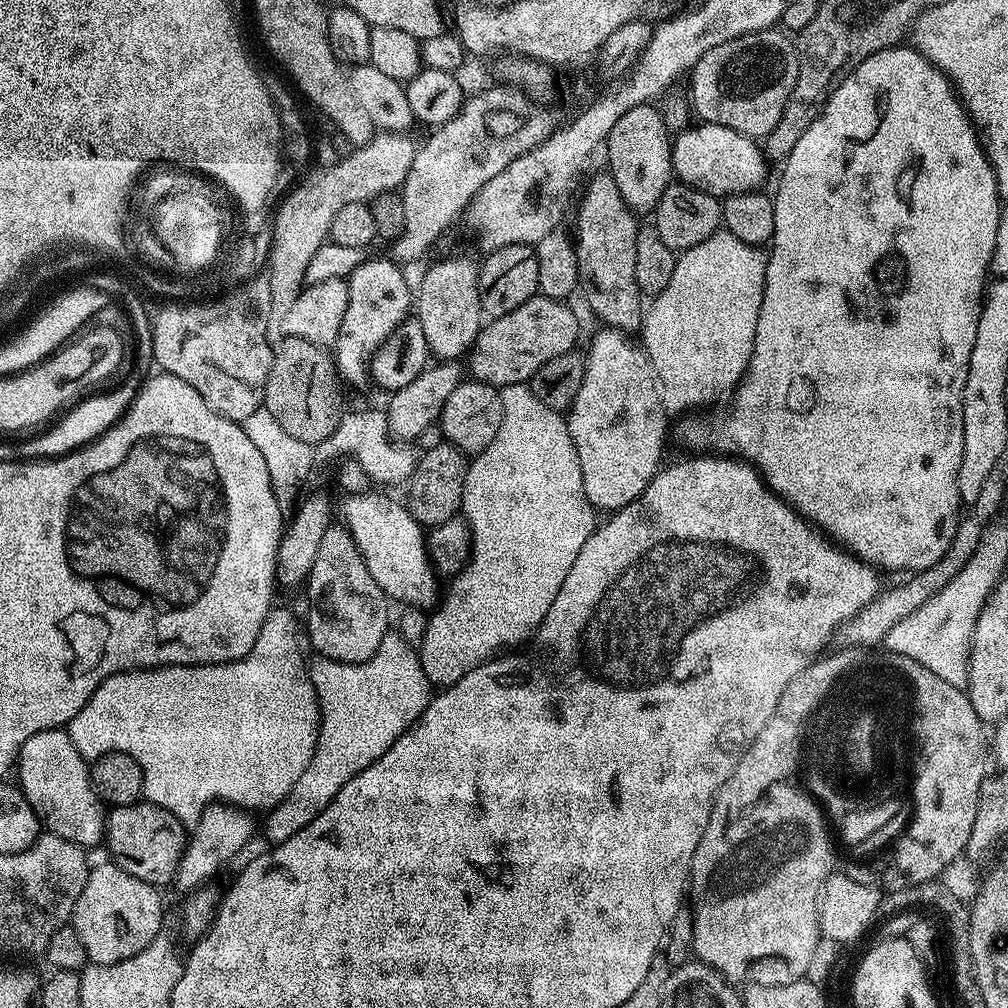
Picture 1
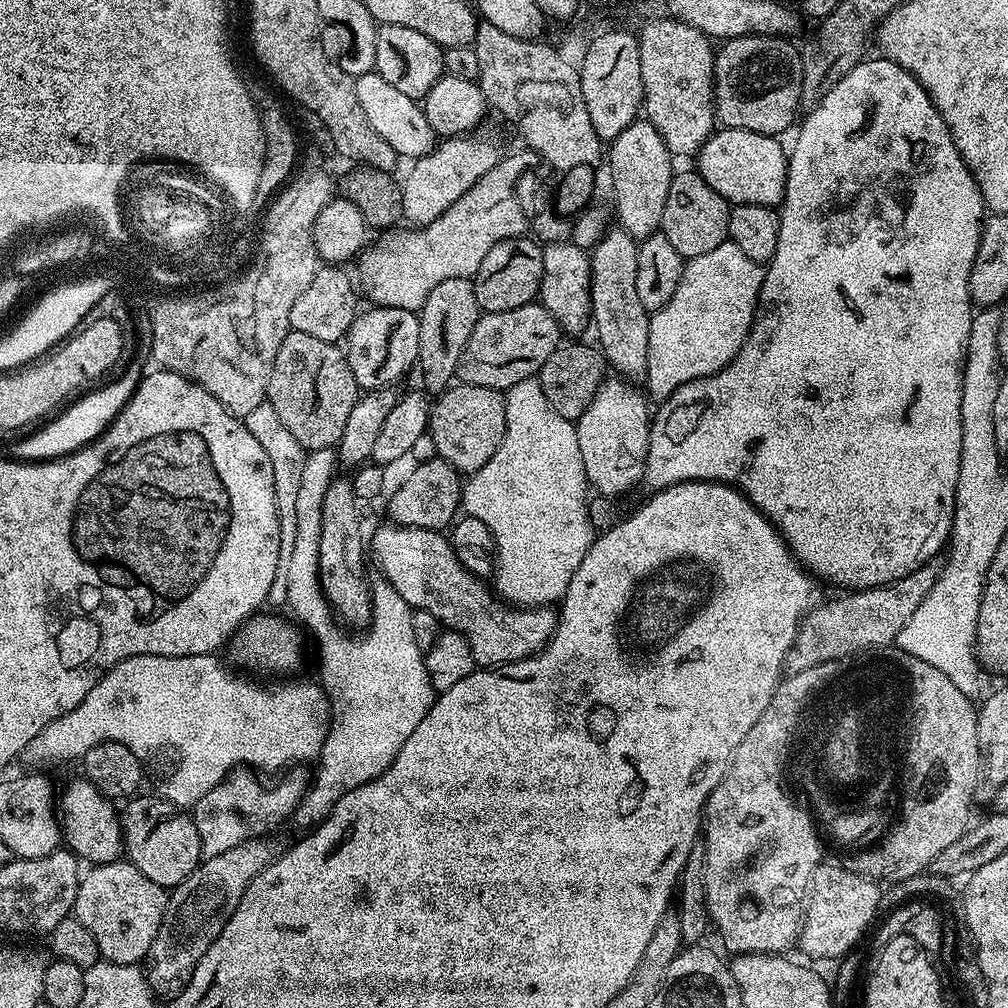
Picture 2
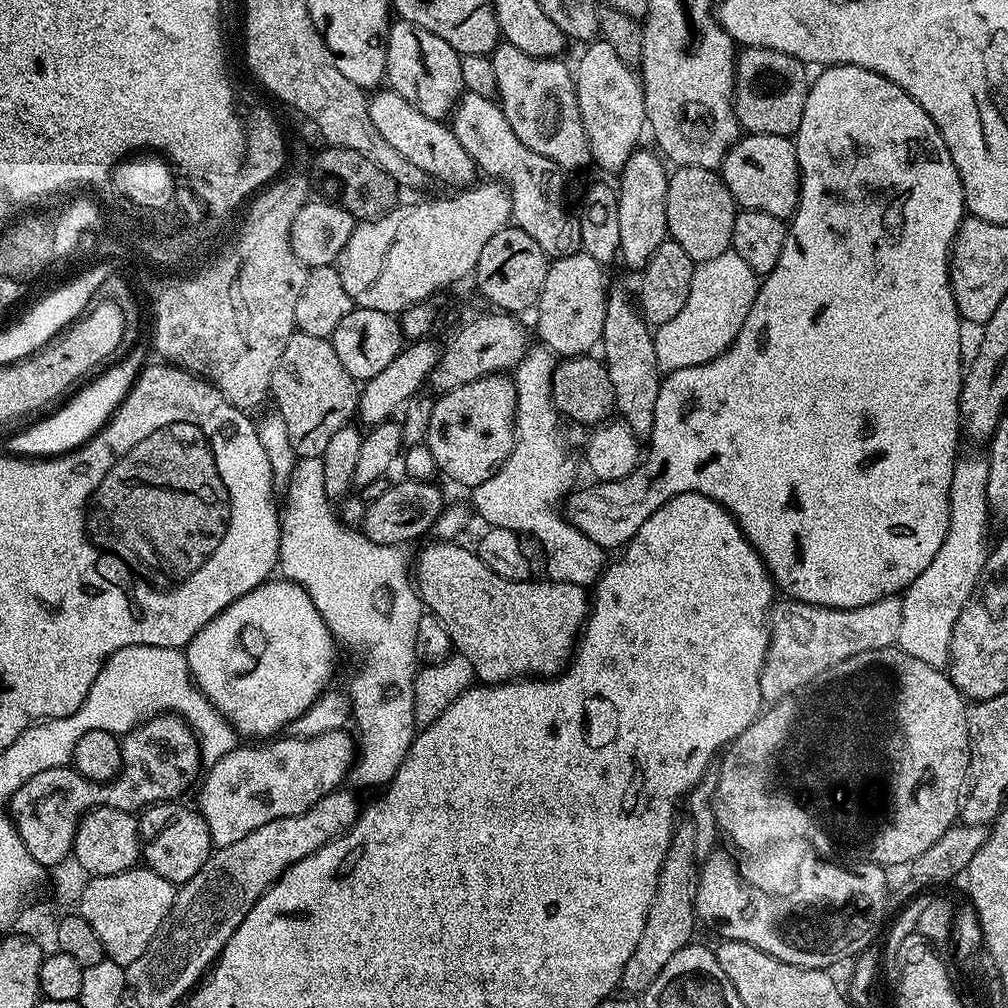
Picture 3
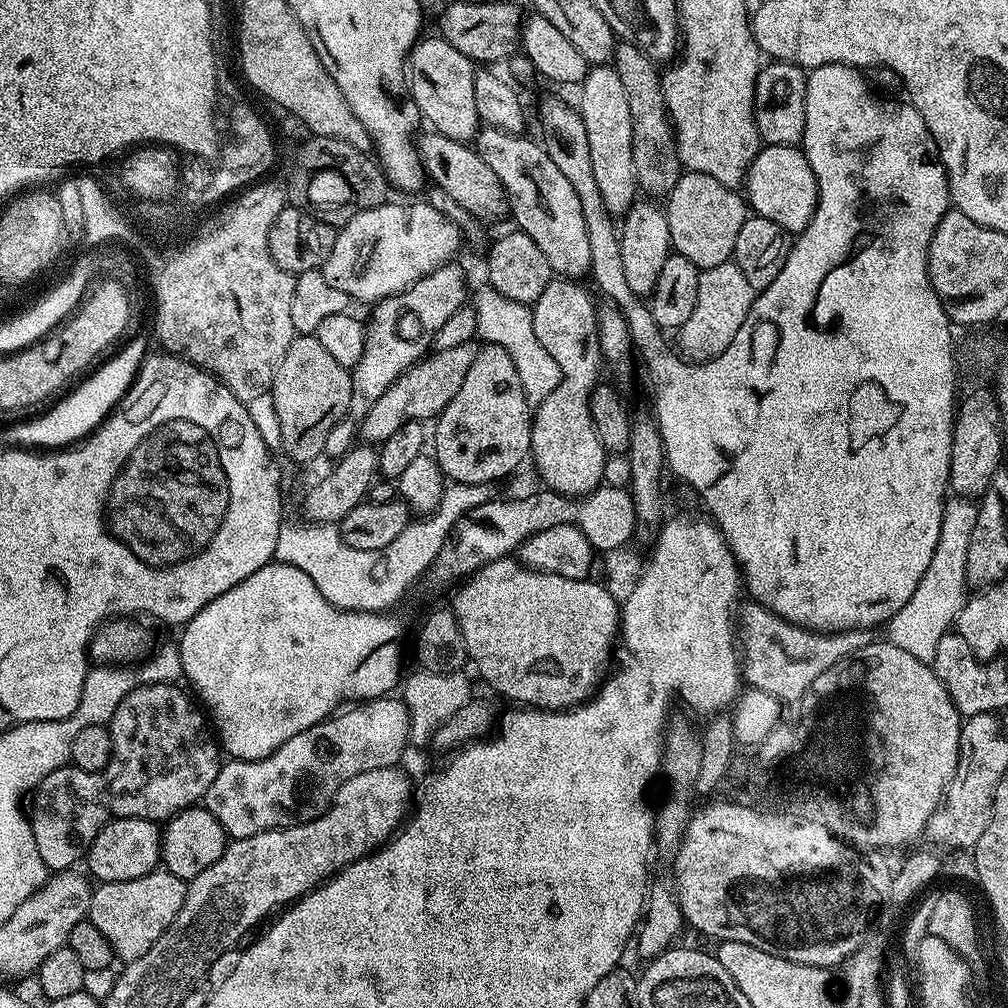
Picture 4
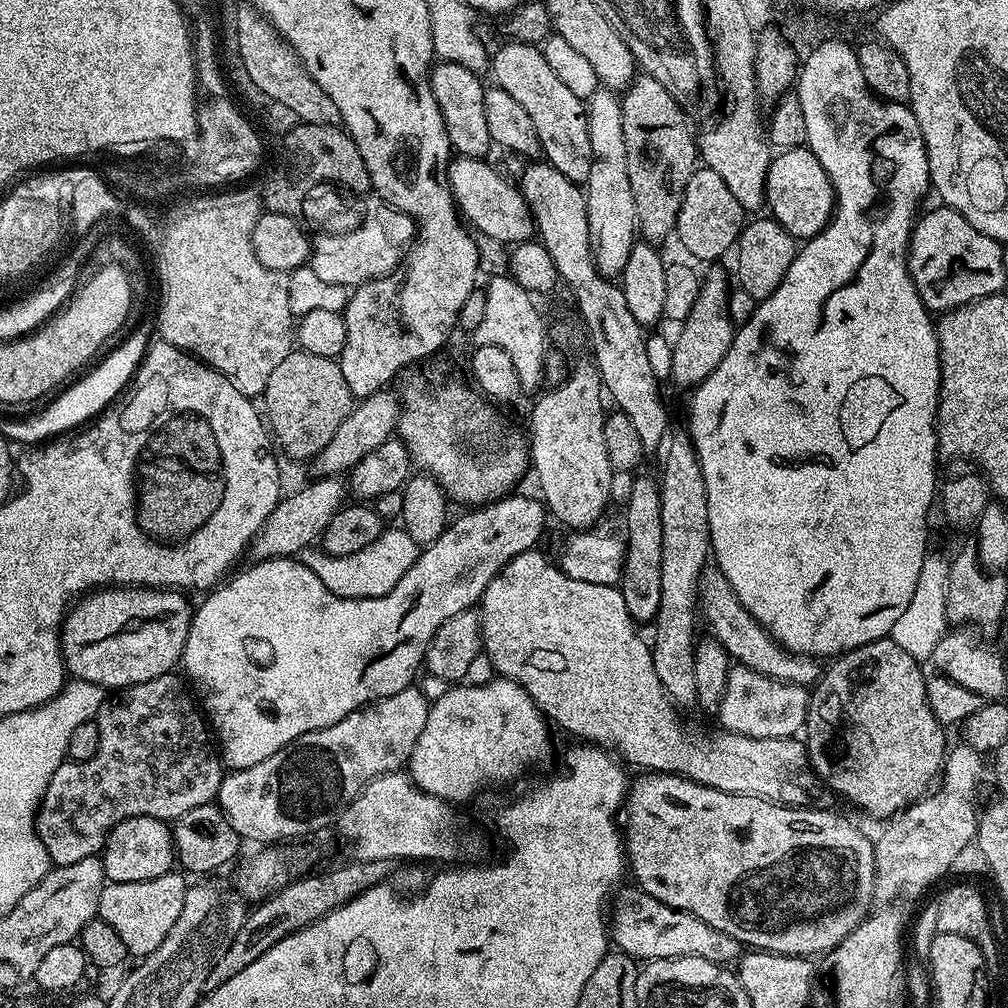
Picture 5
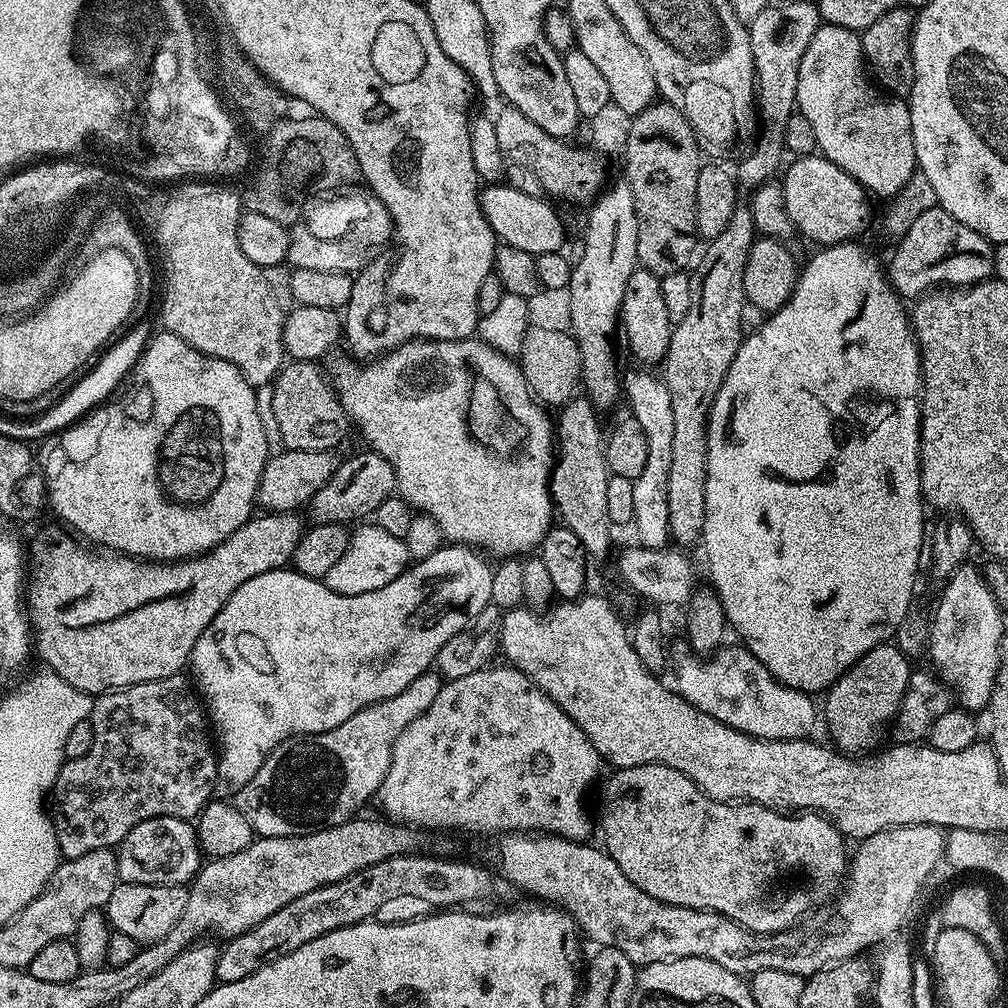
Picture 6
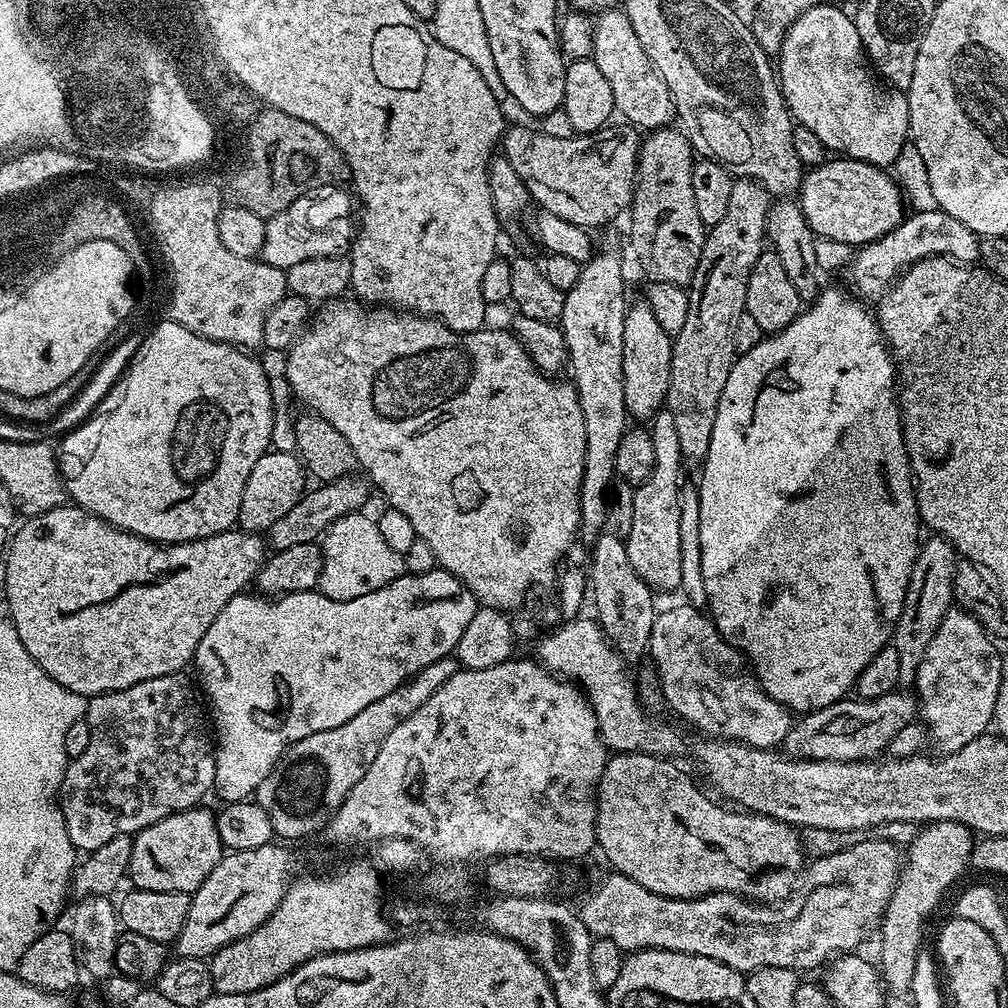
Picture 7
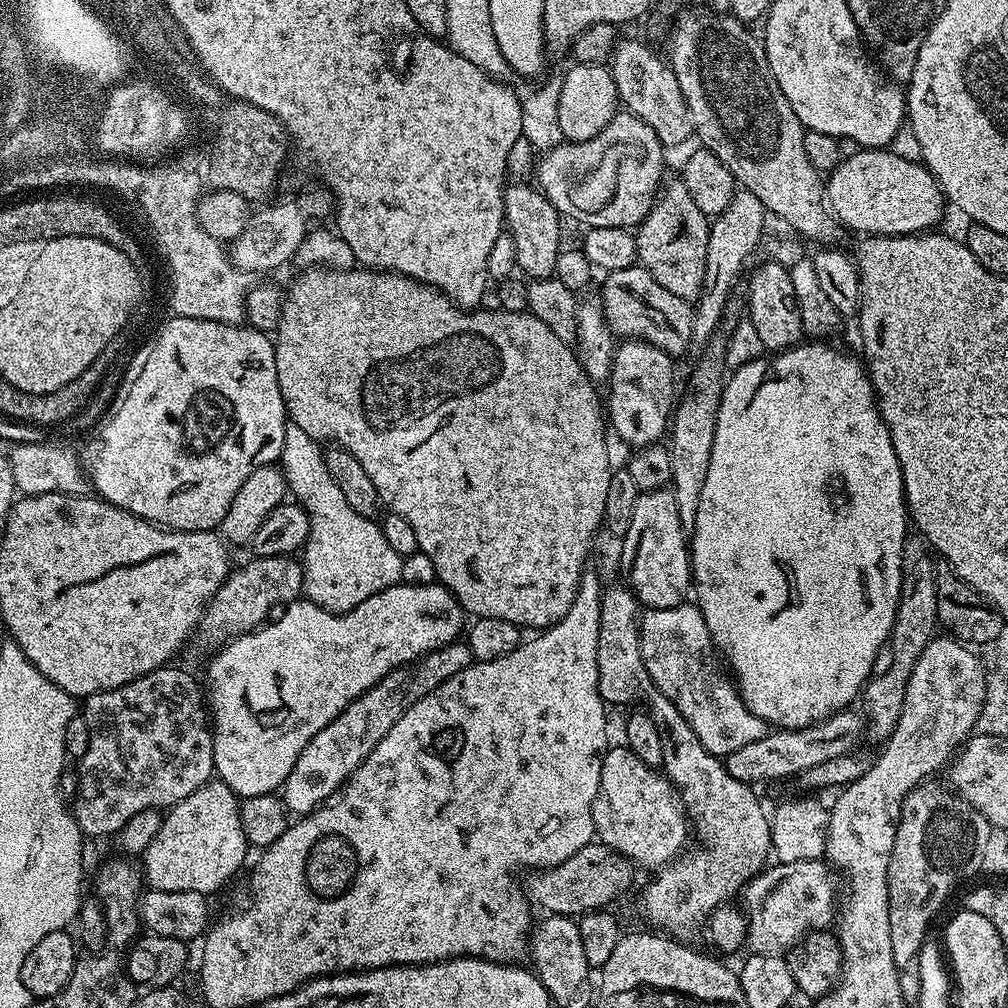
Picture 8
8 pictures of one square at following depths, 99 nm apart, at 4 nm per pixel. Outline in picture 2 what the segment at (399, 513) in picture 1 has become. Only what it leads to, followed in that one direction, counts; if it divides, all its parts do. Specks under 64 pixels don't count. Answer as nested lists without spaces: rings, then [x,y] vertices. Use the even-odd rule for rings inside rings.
[[[384,522],[384,525],[377,530],[376,533],[371,533],[370,536],[370,556],[376,559],[376,564],[380,567],[380,572],[383,579],[393,588],[398,590],[398,594],[402,594],[402,598],[406,603],[408,603],[414,610],[421,608],[426,610],[430,614],[434,614],[434,618],[438,618],[441,625],[445,629],[460,632],[466,638],[466,642],[470,646],[472,651],[472,659],[475,661],[480,668],[499,668],[502,664],[512,664],[515,660],[526,660],[530,656],[536,655],[548,645],[548,640],[551,639],[552,635],[556,632],[556,618],[557,613],[553,611],[551,607],[541,606],[538,608],[522,608],[519,606],[513,606],[507,602],[501,602],[493,593],[490,591],[488,593],[488,588],[481,577],[476,576],[470,570],[466,570],[466,566],[462,566],[462,562],[458,562],[456,557],[456,551],[452,548],[452,541],[443,531],[435,532],[434,530],[422,530],[421,528],[403,528],[401,524],[393,524],[391,522]]]

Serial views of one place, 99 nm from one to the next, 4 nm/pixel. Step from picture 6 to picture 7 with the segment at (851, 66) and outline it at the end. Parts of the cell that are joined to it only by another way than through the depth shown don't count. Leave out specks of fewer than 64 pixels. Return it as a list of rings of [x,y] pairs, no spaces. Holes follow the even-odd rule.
[[[825,2],[820,6],[814,6],[810,10],[806,10],[788,27],[788,33],[784,35],[784,41],[780,43],[778,59],[780,59],[780,64],[778,60],[780,92],[784,95],[784,101],[788,107],[788,111],[792,114],[793,121],[796,124],[806,126],[806,130],[818,134],[818,138],[822,138],[822,142],[829,153],[839,154],[841,157],[850,160],[861,160],[867,164],[876,164],[882,169],[887,169],[896,161],[898,153],[902,151],[902,146],[909,143],[910,140],[910,133],[908,131],[908,98],[901,89],[891,87],[883,82],[878,82],[877,73],[870,67],[870,61],[864,54],[862,38],[858,38],[855,19],[849,13],[847,16],[842,9],[835,8],[831,2]]]

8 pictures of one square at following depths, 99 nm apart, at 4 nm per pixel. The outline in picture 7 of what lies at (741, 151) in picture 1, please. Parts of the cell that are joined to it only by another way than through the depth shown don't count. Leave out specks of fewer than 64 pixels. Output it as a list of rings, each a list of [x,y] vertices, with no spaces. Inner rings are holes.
[[[829,158],[817,168],[808,168],[800,181],[798,203],[817,237],[851,246],[890,234],[906,215],[904,193],[885,169],[847,158]]]

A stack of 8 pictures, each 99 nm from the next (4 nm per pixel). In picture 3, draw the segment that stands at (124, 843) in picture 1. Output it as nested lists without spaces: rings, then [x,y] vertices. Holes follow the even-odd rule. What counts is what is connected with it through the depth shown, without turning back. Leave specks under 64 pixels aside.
[[[183,803],[152,804],[139,813],[140,847],[143,863],[154,874],[162,874],[162,878],[177,886],[184,884],[208,861],[214,851],[210,838],[210,826],[200,817],[195,807],[183,808]]]

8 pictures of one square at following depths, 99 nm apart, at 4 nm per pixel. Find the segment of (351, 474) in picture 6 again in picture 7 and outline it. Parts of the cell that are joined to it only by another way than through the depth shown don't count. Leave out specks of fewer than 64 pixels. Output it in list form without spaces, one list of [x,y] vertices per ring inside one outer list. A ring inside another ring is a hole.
[[[353,474],[321,483],[316,487],[320,488],[314,489],[313,492],[312,489],[305,491],[303,498],[294,502],[294,507],[287,514],[282,514],[282,518],[278,518],[274,526],[268,528],[266,540],[275,551],[290,550],[290,546],[302,546],[302,542],[317,543],[338,517],[359,512],[365,507],[363,504],[368,500],[370,484],[363,475]]]

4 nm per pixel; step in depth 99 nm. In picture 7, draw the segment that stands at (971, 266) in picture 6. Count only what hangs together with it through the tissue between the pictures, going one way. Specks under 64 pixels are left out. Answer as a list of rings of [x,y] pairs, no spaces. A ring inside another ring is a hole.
[[[939,210],[912,212],[905,215],[904,221],[890,234],[861,244],[853,251],[856,253],[852,256],[852,264],[844,268],[843,283],[857,297],[879,298],[891,288],[905,268],[911,268],[918,261],[931,256],[946,256],[949,260],[957,260],[959,264],[975,265],[980,258],[980,242],[981,237],[962,226],[958,218],[950,218],[950,214]]]

